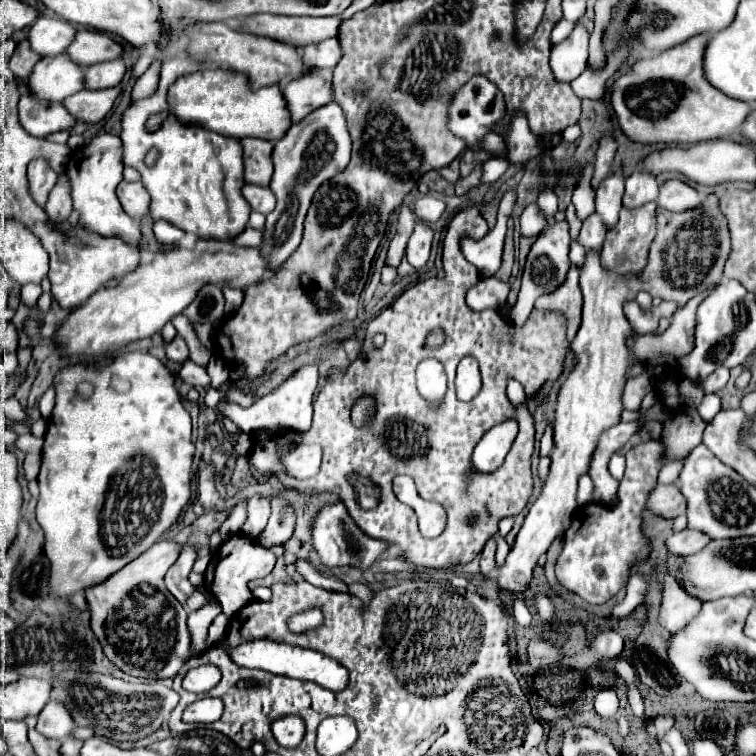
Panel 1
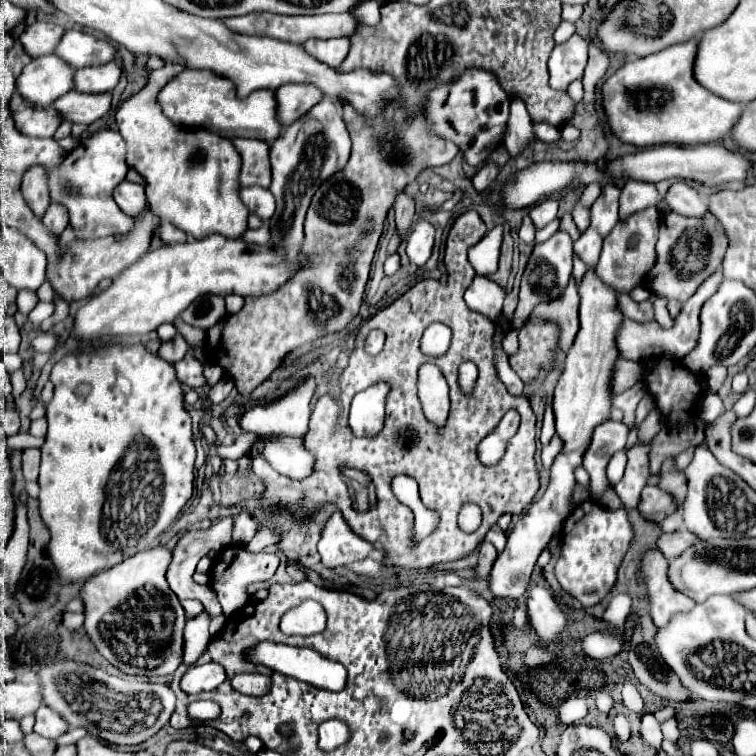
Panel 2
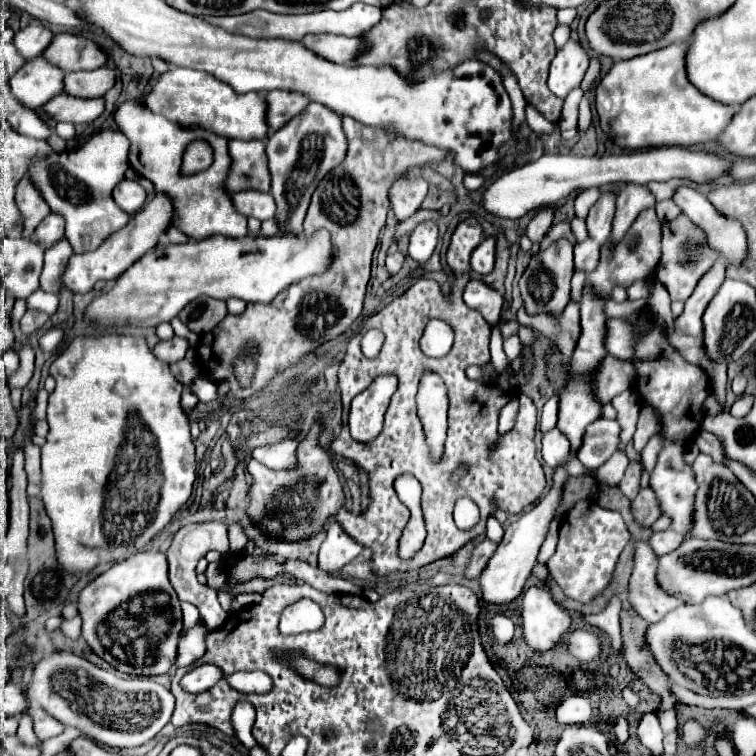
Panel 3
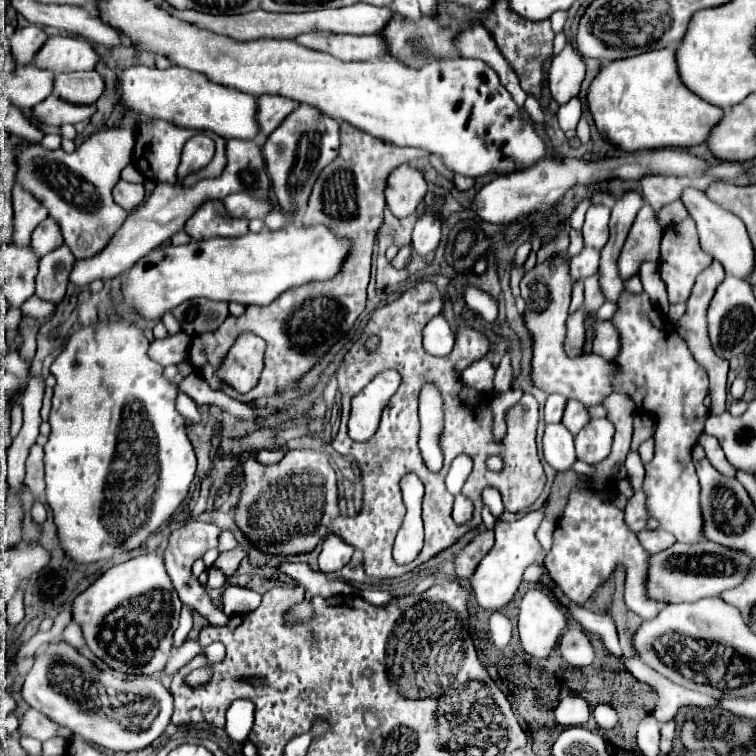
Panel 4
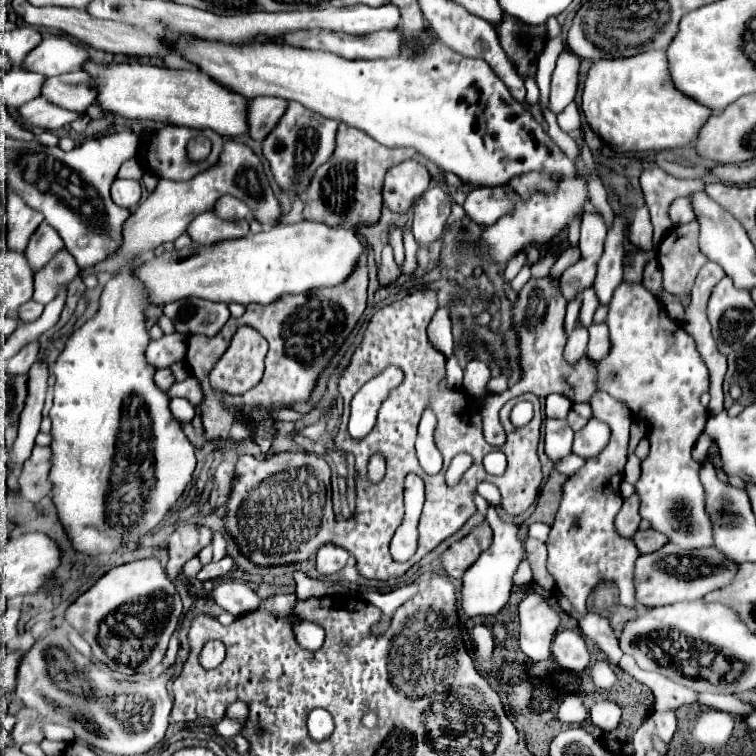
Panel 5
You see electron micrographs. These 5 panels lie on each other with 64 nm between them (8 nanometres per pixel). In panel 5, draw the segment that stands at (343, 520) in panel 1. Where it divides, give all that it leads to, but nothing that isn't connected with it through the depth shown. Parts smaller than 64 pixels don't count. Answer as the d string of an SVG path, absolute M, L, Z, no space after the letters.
M324 544L318 550L318 558L316 558L316 568L320 574L328 576L328 574L336 574L344 568L344 564L348 562L350 552L342 546L336 544Z

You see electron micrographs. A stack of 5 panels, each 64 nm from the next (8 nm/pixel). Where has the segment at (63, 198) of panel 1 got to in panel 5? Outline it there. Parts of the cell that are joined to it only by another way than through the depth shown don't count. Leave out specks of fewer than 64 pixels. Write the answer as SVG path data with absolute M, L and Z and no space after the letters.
M42 222L38 226L38 230L32 234L30 244L24 254L26 254L28 262L32 262L34 272L38 272L58 250L62 250L62 246L64 246L64 242L60 240L58 232L52 226L48 226L46 222Z

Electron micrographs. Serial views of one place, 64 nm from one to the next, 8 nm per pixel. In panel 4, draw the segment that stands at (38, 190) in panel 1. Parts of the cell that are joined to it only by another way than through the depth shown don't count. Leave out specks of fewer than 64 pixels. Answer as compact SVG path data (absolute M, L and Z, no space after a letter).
M14 184L12 188L12 204L14 204L14 236L12 242L18 246L30 244L32 230L48 218L48 210L20 184Z

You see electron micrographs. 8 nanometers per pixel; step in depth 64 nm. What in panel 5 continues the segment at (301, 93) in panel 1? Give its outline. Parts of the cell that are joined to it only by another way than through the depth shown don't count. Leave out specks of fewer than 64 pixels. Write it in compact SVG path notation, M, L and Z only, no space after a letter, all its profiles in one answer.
M268 96L254 98L248 108L250 136L262 142L274 130L278 120L284 116L286 108L288 108L288 100L284 98L268 98Z

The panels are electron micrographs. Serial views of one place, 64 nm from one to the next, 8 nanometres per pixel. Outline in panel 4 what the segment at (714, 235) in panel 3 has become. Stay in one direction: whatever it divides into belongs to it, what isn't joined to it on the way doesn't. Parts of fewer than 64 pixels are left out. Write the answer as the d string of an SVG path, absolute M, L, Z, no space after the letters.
M686 188L682 192L680 200L686 206L690 218L696 222L702 250L708 252L712 258L716 258L724 266L726 274L732 274L736 278L746 278L754 266L754 250L752 250L744 222L738 216L730 214L728 210L716 206L712 200L708 200L708 196L704 192L700 192L696 188Z

